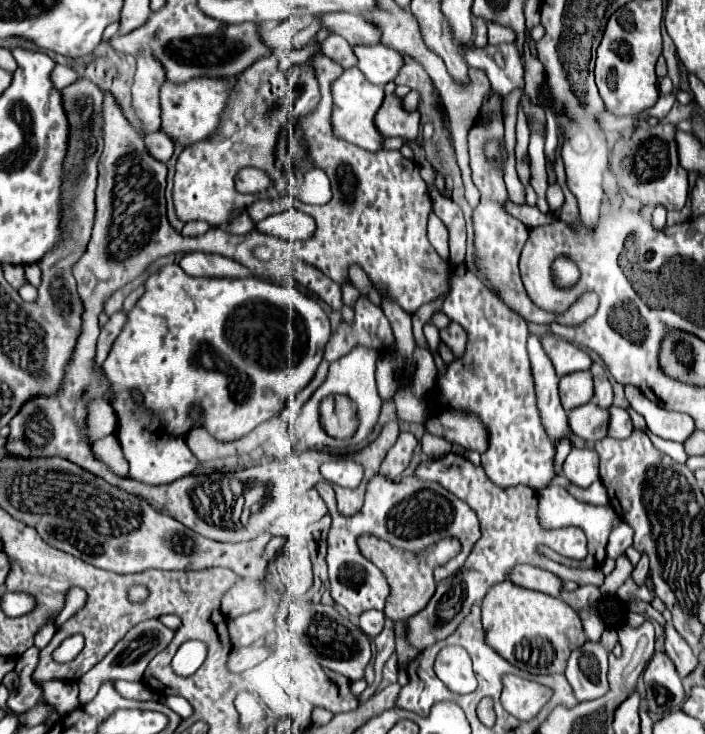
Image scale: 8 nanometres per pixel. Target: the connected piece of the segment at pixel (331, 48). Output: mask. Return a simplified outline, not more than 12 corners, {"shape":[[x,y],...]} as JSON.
{"shape":[[336,34],[322,42],[322,54],[342,68],[356,64],[352,46]]}

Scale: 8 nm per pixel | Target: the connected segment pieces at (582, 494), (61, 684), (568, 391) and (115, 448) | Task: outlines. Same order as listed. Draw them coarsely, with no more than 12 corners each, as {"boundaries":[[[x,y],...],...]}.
{"boundaries":[[[600,480],[588,488],[566,486],[572,496],[590,504],[608,504]],[[42,682],[42,698],[60,716],[80,706],[76,684]],[[588,370],[570,372],[558,384],[566,412],[590,402]],[[96,442],[94,458],[114,474],[128,474],[118,442]]]}

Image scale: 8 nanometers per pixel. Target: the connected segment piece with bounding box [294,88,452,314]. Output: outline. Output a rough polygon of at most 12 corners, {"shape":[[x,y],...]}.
{"shape":[[300,118],[332,200],[296,256],[342,284],[360,264],[408,314],[450,290],[418,164]]}

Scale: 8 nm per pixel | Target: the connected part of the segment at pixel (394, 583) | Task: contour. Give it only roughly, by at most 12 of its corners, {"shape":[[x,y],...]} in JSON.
{"shape":[[362,534],[363,556],[388,580],[384,613],[406,620],[436,590],[434,568],[462,550],[442,538],[408,552]]}

